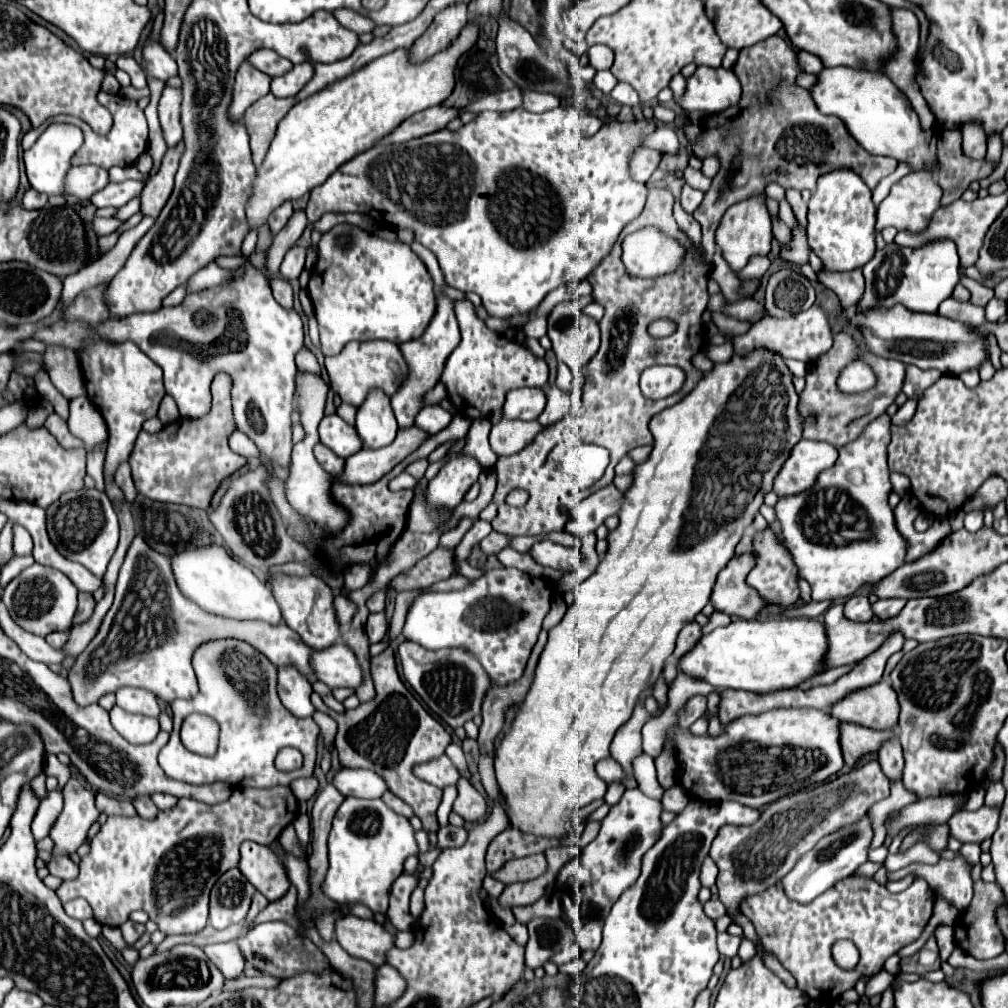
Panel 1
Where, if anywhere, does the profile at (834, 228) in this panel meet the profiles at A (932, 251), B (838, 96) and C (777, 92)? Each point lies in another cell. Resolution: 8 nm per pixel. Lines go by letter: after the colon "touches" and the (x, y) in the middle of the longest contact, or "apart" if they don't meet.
A: touches (869, 260)
B: apart
C: touches (840, 169)

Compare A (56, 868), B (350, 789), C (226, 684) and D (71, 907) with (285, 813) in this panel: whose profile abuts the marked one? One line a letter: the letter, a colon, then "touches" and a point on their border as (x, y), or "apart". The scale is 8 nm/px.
A: touches (76, 877)
B: apart
C: touches (262, 788)
D: touches (83, 899)

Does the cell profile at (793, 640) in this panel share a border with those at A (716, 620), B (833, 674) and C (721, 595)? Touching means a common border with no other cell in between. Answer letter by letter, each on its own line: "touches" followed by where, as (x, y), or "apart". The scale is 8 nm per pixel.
A: touches (717, 627)
B: touches (807, 679)
C: touches (747, 619)

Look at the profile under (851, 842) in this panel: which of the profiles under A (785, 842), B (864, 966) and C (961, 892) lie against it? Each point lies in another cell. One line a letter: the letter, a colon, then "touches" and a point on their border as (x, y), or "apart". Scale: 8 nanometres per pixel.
A: touches (817, 844)
B: touches (817, 896)
C: apart

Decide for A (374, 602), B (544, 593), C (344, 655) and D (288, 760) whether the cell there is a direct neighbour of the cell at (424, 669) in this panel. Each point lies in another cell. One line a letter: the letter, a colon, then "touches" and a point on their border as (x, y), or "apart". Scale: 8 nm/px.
A: apart
B: touches (452, 647)
C: apart
D: apart

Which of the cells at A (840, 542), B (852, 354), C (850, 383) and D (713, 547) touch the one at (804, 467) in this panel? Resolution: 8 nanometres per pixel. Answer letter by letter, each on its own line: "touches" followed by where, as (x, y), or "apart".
A: touches (816, 479)
B: touches (821, 441)
C: apart
D: touches (783, 463)

